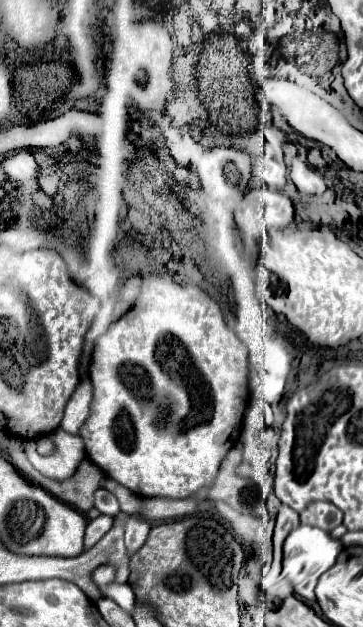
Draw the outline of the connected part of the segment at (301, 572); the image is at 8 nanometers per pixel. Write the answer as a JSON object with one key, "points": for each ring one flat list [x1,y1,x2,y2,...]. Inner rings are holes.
{"points":[[299,525,299,527,289,535,289,539,285,541,285,545,287,545,287,547,285,547,285,551,283,551,283,553,285,553,285,559,283,559,283,575,291,581,297,597,301,597,301,599,307,601,307,603,315,603,313,589,315,589,315,585,317,585,317,579,319,579,319,575,321,575,323,571,327,571,327,569,335,563,339,551,343,549,343,543,341,543,339,539,333,539,329,533,325,533,325,531,317,529,317,527],[293,547,299,549,299,555,289,557,289,551,291,551]]}

